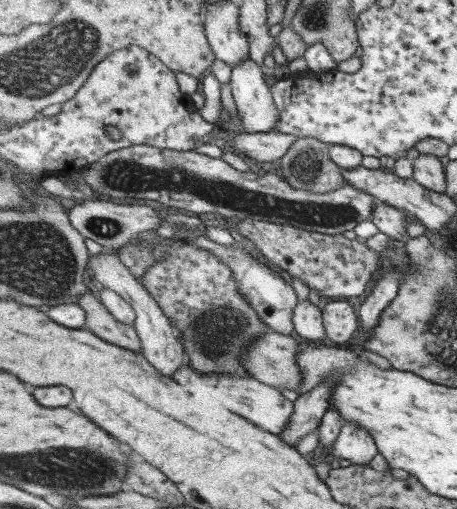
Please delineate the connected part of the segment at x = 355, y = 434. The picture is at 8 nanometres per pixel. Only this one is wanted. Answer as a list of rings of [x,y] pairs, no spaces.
[[[354,422],[344,423],[341,434],[334,444],[333,459],[350,460],[353,464],[369,464],[379,449],[371,434]]]

